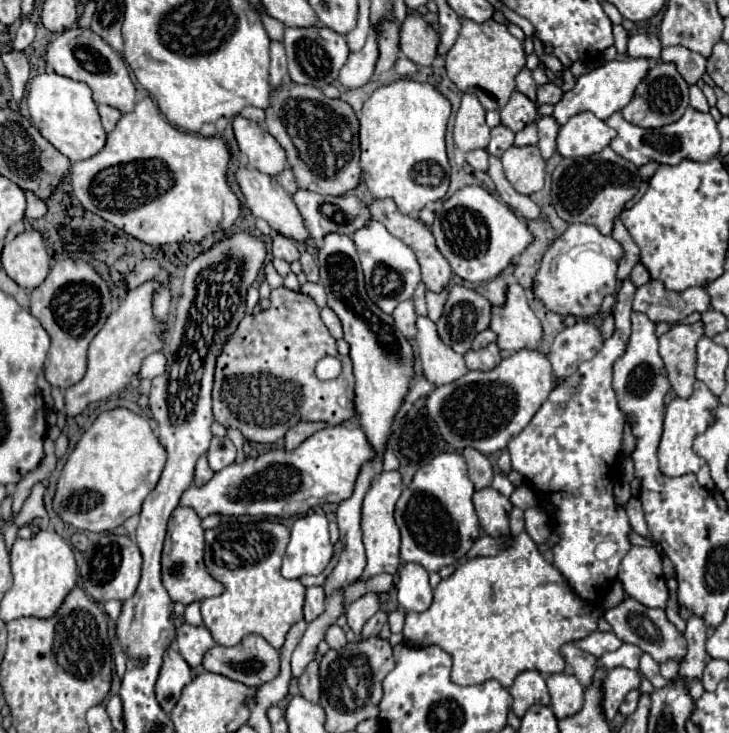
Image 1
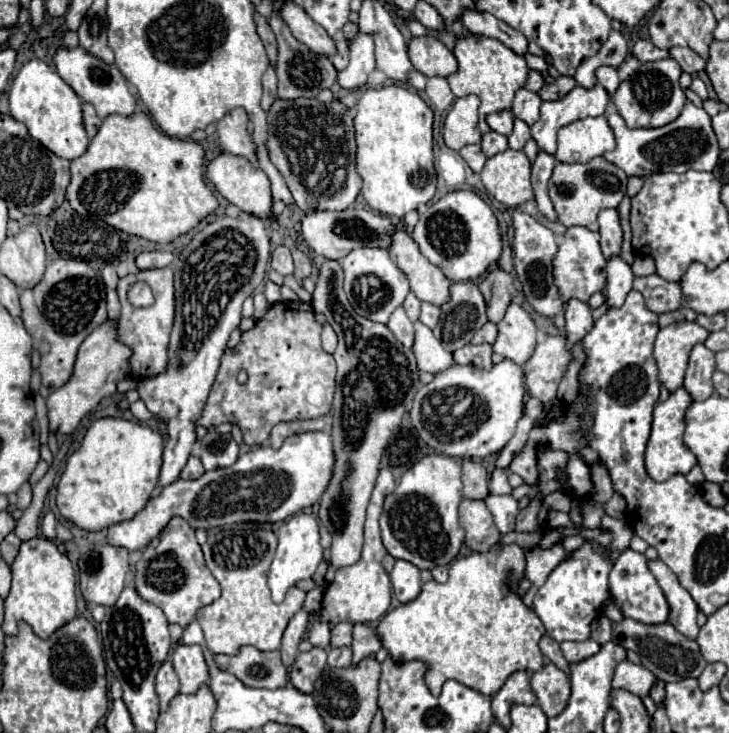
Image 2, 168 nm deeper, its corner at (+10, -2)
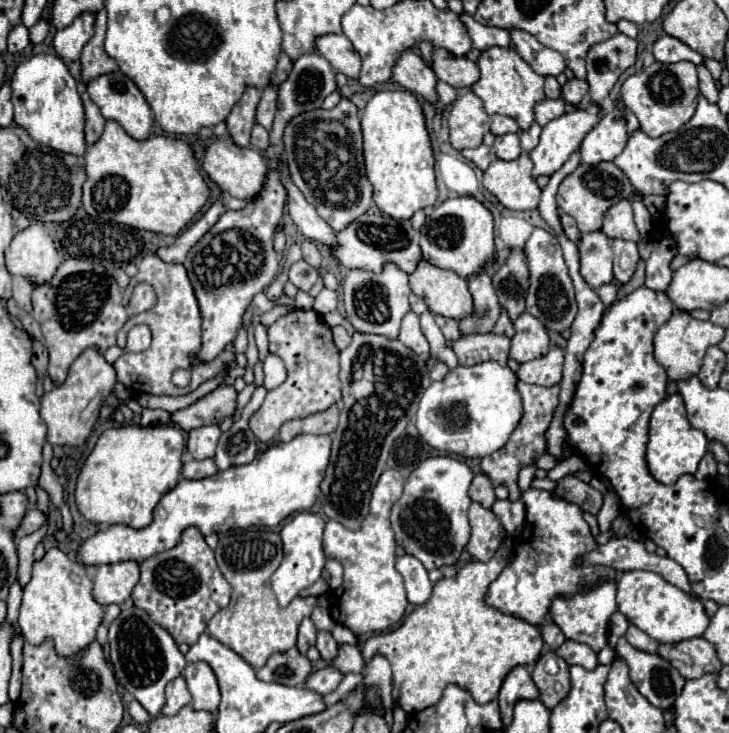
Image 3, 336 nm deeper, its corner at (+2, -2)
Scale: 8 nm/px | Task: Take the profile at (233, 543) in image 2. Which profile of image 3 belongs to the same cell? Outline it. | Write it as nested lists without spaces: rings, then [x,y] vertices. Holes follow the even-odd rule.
[[[232,529],[220,537],[214,553],[222,575],[232,585],[232,601],[208,621],[208,635],[226,643],[254,669],[260,669],[272,653],[296,645],[298,625],[316,607],[316,597],[298,597],[286,609],[278,605],[270,577],[282,563],[282,539],[274,531]]]

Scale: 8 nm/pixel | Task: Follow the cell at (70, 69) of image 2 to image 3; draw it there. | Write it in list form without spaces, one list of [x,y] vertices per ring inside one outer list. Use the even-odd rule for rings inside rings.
[[[120,71],[100,75],[100,77],[88,81],[88,93],[90,93],[90,99],[102,109],[104,119],[118,121],[126,129],[126,133],[134,139],[150,137],[150,133],[152,133],[152,111],[144,99],[144,95],[138,91],[138,87],[134,85],[134,81],[130,77],[126,77]]]

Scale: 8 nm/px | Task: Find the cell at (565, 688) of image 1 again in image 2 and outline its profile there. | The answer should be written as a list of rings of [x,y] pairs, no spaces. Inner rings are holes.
[[[546,663],[536,671],[530,677],[530,685],[546,717],[554,717],[564,711],[570,697],[570,681],[564,671],[554,667],[554,663]]]

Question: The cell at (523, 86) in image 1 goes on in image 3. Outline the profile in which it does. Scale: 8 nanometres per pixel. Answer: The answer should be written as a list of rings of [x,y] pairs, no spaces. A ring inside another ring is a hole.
[[[542,99],[534,107],[534,117],[540,125],[546,125],[548,121],[562,115],[562,111],[566,111],[566,103],[562,99]]]

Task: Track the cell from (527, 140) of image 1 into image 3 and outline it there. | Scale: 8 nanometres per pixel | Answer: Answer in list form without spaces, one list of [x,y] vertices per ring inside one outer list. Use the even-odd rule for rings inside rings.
[[[536,121],[526,131],[520,131],[520,145],[524,151],[532,151],[538,145],[540,131],[542,131],[542,127]]]

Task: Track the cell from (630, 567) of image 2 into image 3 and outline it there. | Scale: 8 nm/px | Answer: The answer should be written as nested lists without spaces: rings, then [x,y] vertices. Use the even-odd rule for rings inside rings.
[[[624,571],[618,581],[616,603],[618,611],[626,615],[632,625],[640,627],[658,643],[678,643],[682,639],[700,637],[710,623],[698,597],[682,593],[678,587],[670,585],[652,571]]]

